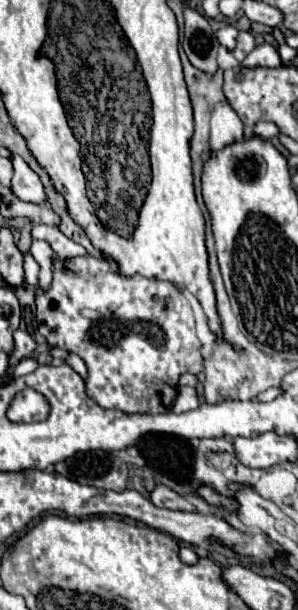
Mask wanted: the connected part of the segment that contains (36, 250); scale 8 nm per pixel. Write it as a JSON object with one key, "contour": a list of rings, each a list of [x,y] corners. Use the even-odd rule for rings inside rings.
{"contour":[[[33,239],[31,243],[31,255],[35,257],[35,261],[41,265],[41,273],[39,273],[39,283],[43,289],[49,287],[51,283],[51,261],[53,261],[53,249],[47,241],[39,241],[39,239]]]}

